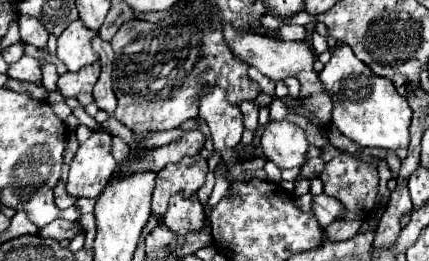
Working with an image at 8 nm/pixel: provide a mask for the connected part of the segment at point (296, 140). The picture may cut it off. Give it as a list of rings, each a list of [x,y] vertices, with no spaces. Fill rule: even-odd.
[[[269,122],[261,136],[261,148],[267,160],[283,168],[301,168],[309,158],[309,140],[305,132],[287,122]]]

